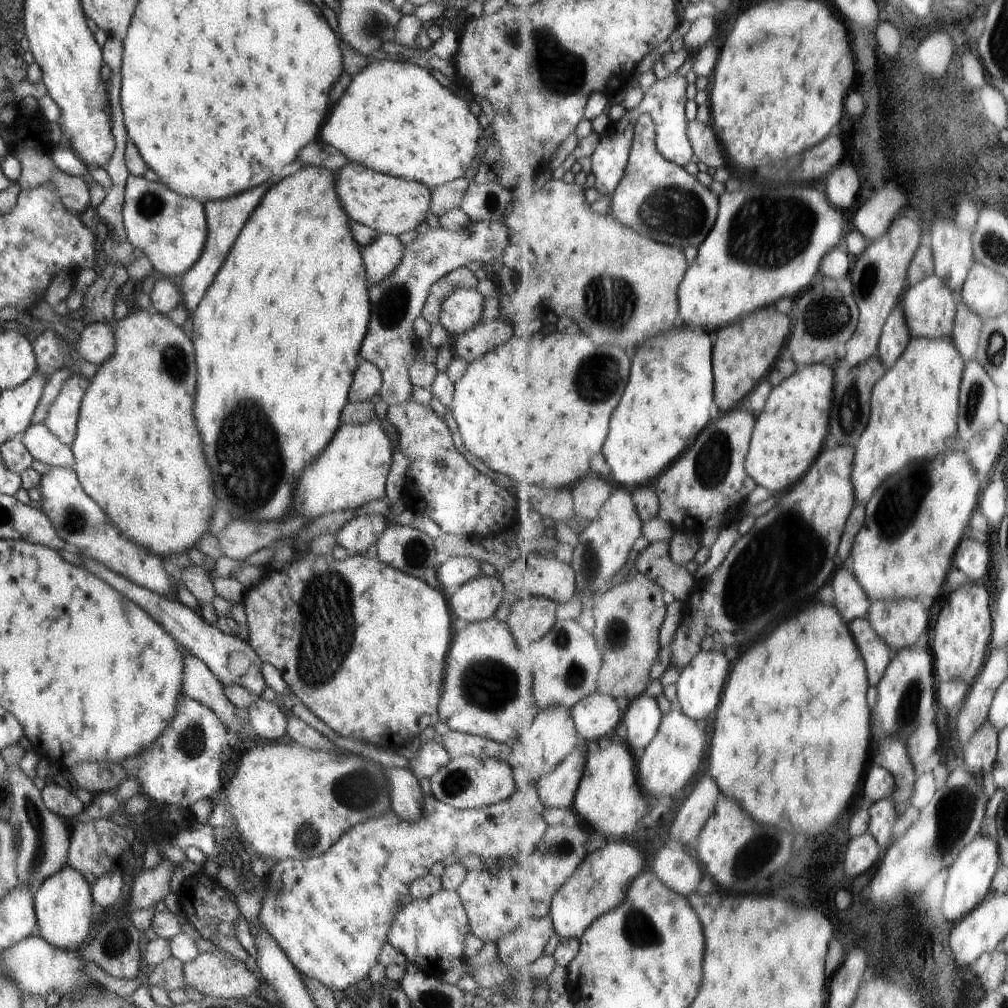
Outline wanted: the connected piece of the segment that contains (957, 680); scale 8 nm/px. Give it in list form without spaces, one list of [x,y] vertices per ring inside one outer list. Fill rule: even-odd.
[[[968,584],[956,590],[950,600],[944,604],[940,614],[940,626],[936,624],[934,652],[938,660],[940,678],[938,696],[948,708],[962,706],[970,694],[971,687],[981,676],[988,662],[988,648],[992,642],[995,624],[990,610],[990,592],[984,586]]]

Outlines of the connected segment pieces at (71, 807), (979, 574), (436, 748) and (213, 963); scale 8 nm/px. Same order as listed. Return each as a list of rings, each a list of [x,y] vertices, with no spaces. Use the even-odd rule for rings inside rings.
[[[57,784],[46,785],[40,794],[46,808],[66,821],[72,820],[85,810],[84,803],[67,787]]]
[[[966,538],[966,542],[962,542],[962,546],[958,548],[956,566],[968,574],[972,580],[980,580],[988,574],[990,558],[992,558],[990,554],[992,552],[984,542]]]
[[[428,741],[427,743],[421,743],[416,758],[409,760],[408,769],[418,781],[422,778],[431,779],[451,759],[450,754],[444,750],[442,745],[434,741]]]
[[[220,952],[217,954],[201,954],[196,960],[184,963],[182,966],[182,974],[184,974],[184,988],[186,990],[191,987],[205,995],[212,995],[218,998],[240,998],[243,1000],[256,1001],[258,989],[262,980],[258,980],[248,968],[245,962],[237,960],[234,955]]]

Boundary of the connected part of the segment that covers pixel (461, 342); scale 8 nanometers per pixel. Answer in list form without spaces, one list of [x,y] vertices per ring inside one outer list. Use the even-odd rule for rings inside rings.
[[[498,317],[496,320],[471,327],[453,339],[452,345],[456,356],[470,364],[488,351],[506,344],[515,335],[516,326]]]

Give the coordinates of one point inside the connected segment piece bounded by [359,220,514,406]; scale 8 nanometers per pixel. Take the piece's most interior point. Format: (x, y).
(390, 343)

